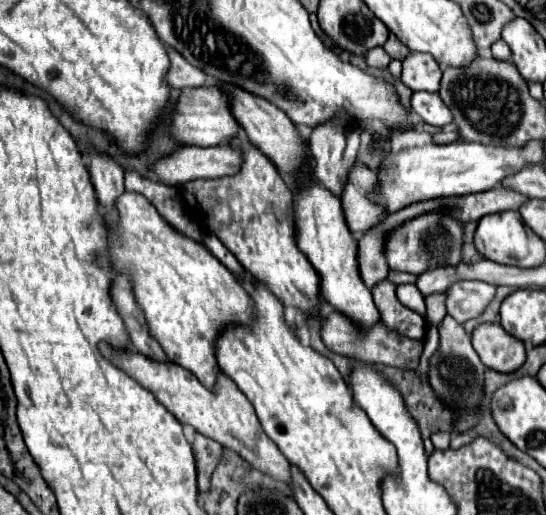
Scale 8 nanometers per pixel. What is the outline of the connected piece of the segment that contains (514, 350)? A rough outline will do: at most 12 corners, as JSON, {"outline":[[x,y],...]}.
{"outline":[[480,324],[472,344],[496,372],[516,372],[524,344],[500,324]]}

